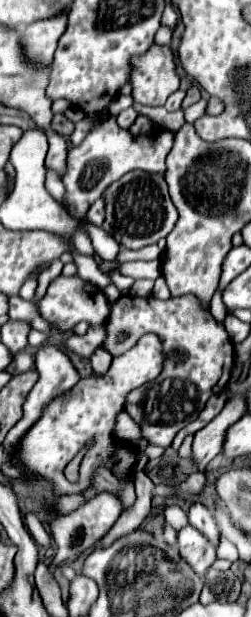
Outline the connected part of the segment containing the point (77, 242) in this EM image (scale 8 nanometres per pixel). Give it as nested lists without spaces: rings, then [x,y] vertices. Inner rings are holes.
[[[84,231],[74,233],[74,235],[72,235],[72,239],[74,239],[74,247],[76,247],[76,251],[78,251],[80,255],[94,257],[94,247],[92,247],[92,243],[90,243],[90,239],[86,237],[86,233],[84,233]]]

